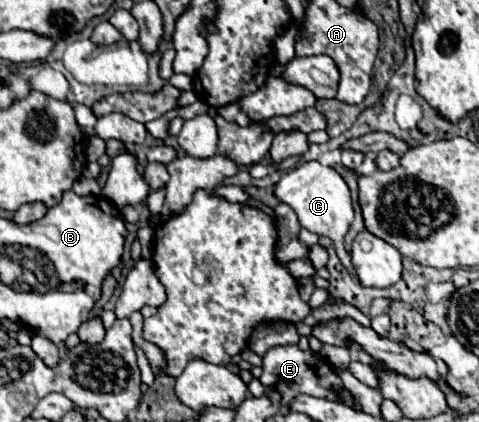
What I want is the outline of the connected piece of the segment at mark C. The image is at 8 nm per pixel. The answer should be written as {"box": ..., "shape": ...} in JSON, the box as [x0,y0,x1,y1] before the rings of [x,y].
{"box":[274,161,354,257],"shape":[[[308,161],[296,169],[290,169],[274,185],[274,195],[296,211],[298,221],[304,229],[308,229],[316,235],[330,237],[334,241],[340,257],[344,257],[344,235],[346,235],[350,223],[354,221],[354,207],[352,207],[352,199],[350,199],[350,189],[334,167],[324,167],[318,161]]]}

